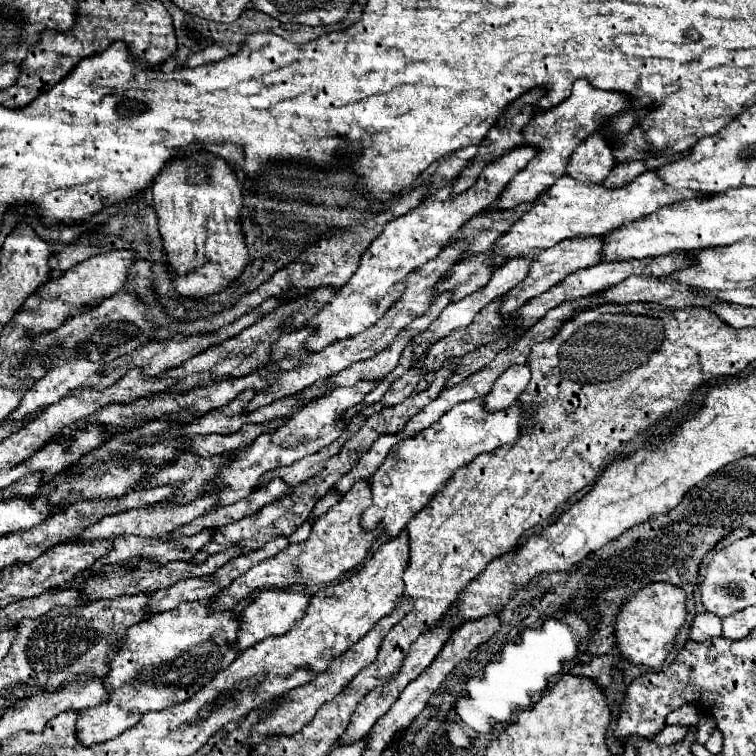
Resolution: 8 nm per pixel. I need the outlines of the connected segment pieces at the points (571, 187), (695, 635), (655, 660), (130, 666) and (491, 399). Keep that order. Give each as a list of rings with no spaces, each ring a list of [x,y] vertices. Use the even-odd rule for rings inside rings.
[[[646,170],[638,178],[634,178],[630,184],[622,188],[606,188],[602,184],[594,182],[576,182],[572,176],[562,176],[556,180],[554,186],[550,186],[546,192],[538,196],[538,204],[528,210],[518,222],[512,224],[512,228],[496,242],[498,246],[498,258],[496,262],[504,262],[516,256],[528,256],[536,250],[546,250],[558,244],[566,238],[576,236],[596,236],[596,234],[608,234],[628,222],[636,222],[664,206],[670,206],[674,202],[682,200],[704,200],[710,194],[706,192],[694,192],[694,190],[676,190],[668,186],[656,170]]]
[[[702,612],[694,618],[692,628],[690,628],[690,640],[696,642],[704,642],[708,638],[716,638],[720,636],[722,630],[722,618],[712,614],[712,612]]]
[[[666,582],[644,586],[628,602],[624,602],[614,626],[622,656],[632,664],[644,664],[648,668],[660,670],[668,660],[668,654],[676,650],[676,636],[686,622],[686,614],[686,592],[680,586]]]
[[[184,602],[174,610],[152,614],[148,620],[134,624],[124,640],[120,642],[120,652],[110,658],[110,672],[104,676],[104,684],[110,692],[110,700],[80,712],[78,718],[78,738],[84,746],[98,744],[110,740],[124,730],[136,726],[146,712],[158,712],[170,706],[176,706],[188,698],[192,698],[198,690],[202,690],[216,672],[228,668],[240,650],[236,646],[240,632],[240,618],[230,610],[212,610],[210,602]]]
[[[516,364],[510,366],[494,384],[492,392],[484,398],[486,410],[504,410],[512,406],[518,396],[524,392],[524,388],[530,382],[530,366],[528,364]]]

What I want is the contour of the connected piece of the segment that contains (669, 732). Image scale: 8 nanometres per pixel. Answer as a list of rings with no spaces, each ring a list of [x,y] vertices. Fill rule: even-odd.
[[[664,726],[664,730],[660,730],[660,732],[654,736],[654,742],[656,742],[658,746],[670,746],[670,744],[682,740],[684,734],[686,734],[686,730],[688,730],[688,728],[684,728],[684,726]]]

